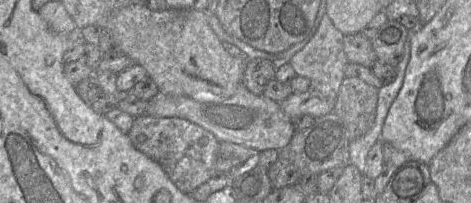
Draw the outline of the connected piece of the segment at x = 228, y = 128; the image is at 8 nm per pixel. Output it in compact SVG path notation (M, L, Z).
M242 84L229 98L211 96L208 101L198 101L186 96L169 96L158 92L148 103L147 115L186 119L211 132L220 142L242 145L259 152L283 149L296 132L292 120L284 114L280 103L263 95L255 95Z

